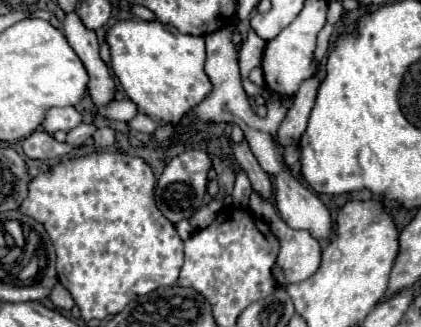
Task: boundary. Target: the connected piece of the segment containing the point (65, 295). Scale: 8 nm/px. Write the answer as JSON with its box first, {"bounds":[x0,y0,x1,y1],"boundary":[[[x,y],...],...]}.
{"bounds":[49,283,73,309],"boundary":[[[55,283],[55,287],[51,289],[51,293],[49,293],[49,299],[51,299],[51,303],[55,305],[55,307],[59,307],[59,309],[73,309],[73,299],[71,299],[71,295],[69,295],[69,291],[61,285],[61,283]]]}

